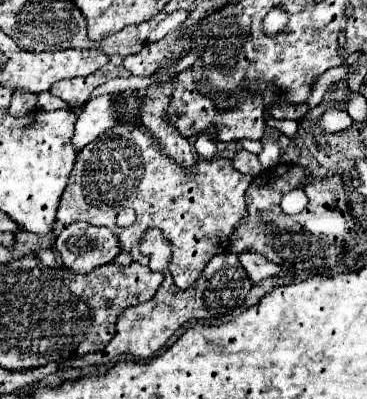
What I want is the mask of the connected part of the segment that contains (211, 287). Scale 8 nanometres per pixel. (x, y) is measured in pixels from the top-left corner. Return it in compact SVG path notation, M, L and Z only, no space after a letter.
M148 228L148 232L144 232L144 236L140 238L140 252L150 256L150 268L154 272L164 274L164 282L160 284L156 296L144 304L126 308L120 314L120 320L116 322L116 334L110 340L110 344L96 354L88 354L82 358L76 358L72 362L64 362L62 370L66 368L86 368L86 366L98 366L98 364L106 364L112 362L114 358L122 356L122 354L132 354L136 358L150 358L154 356L164 342L186 322L190 320L214 320L214 318L228 318L236 312L242 310L244 300L252 288L248 274L244 272L242 264L238 262L238 256L226 252L226 254L218 254L214 256L208 266L204 268L202 276L194 282L194 286L190 286L188 290L180 290L170 272L168 272L168 264L172 258L172 246L164 240L164 234L158 228Z

